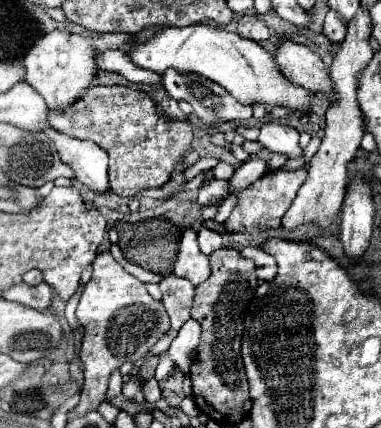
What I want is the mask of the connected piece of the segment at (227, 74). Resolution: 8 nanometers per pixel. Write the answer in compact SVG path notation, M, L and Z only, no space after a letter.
M192 23L186 27L164 27L152 39L134 43L128 53L130 61L142 69L164 75L168 69L176 69L178 73L196 73L202 75L226 91L230 91L244 105L264 105L264 107L286 107L290 115L294 113L310 113L312 101L316 95L292 83L282 69L272 61L272 55L258 45L256 41L244 39L238 33L228 31L216 23Z

